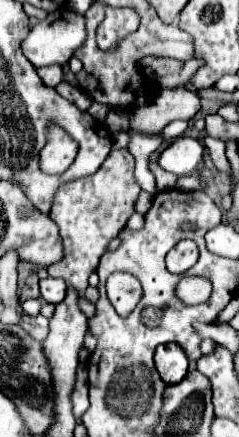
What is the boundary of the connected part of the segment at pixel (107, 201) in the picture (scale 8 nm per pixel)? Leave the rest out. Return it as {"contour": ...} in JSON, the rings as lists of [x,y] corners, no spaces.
{"contour":[[[127,149],[111,151],[97,173],[63,183],[53,197],[49,217],[57,223],[61,231],[65,257],[57,265],[47,267],[47,271],[51,277],[61,277],[79,291],[81,311],[87,317],[91,317],[95,311],[95,305],[83,299],[83,291],[87,289],[87,279],[97,269],[99,259],[107,251],[109,243],[125,227],[129,215],[133,213],[135,199],[141,191],[141,187],[133,177],[133,169],[135,169],[135,159],[131,153],[127,153]]]}

